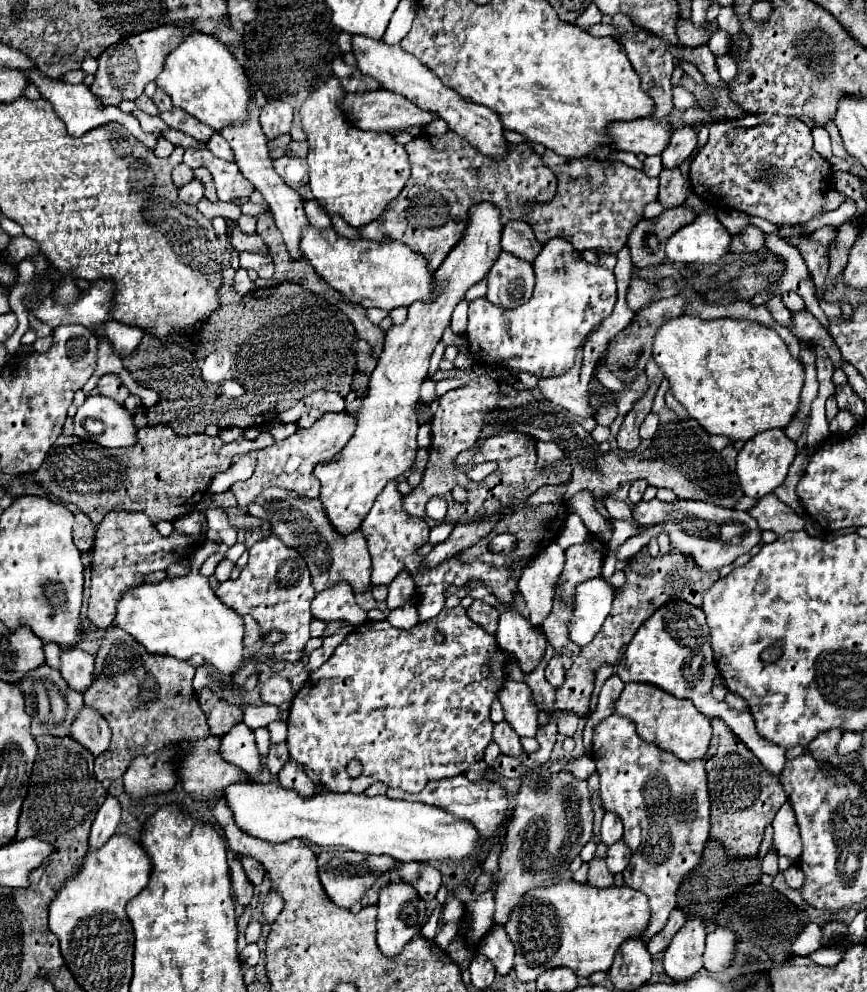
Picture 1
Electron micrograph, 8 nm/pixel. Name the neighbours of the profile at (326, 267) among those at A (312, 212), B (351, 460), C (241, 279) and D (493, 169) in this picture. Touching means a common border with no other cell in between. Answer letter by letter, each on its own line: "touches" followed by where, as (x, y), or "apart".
A: touches (320, 227)
B: touches (428, 298)
C: apart
D: touches (406, 245)

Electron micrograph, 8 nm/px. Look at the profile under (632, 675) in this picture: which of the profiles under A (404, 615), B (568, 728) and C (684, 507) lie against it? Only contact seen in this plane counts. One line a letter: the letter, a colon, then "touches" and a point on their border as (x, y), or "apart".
A: apart
B: apart
C: apart

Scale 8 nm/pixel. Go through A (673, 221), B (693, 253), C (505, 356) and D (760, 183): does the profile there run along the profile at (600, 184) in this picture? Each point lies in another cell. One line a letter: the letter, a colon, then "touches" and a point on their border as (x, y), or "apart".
A: touches (631, 229)
B: apart
C: touches (566, 241)
D: apart

